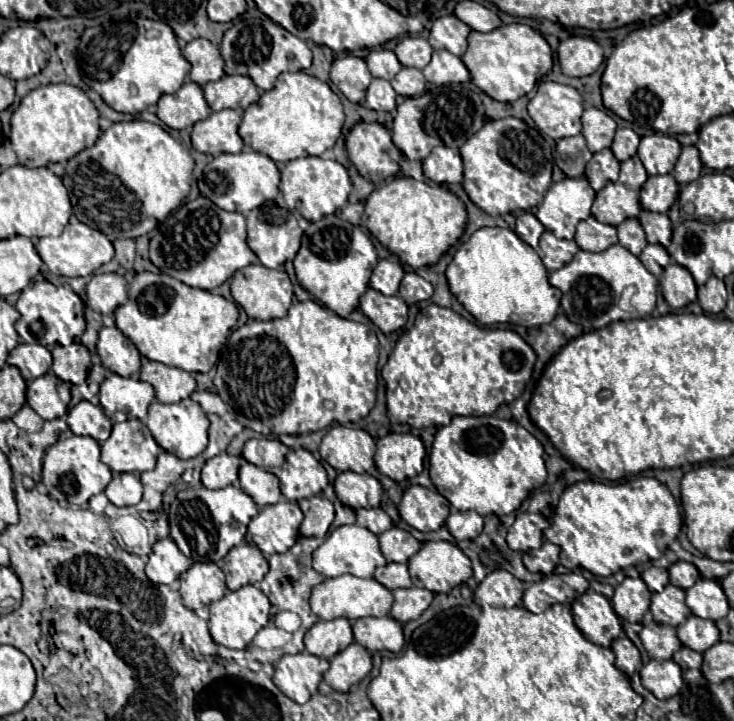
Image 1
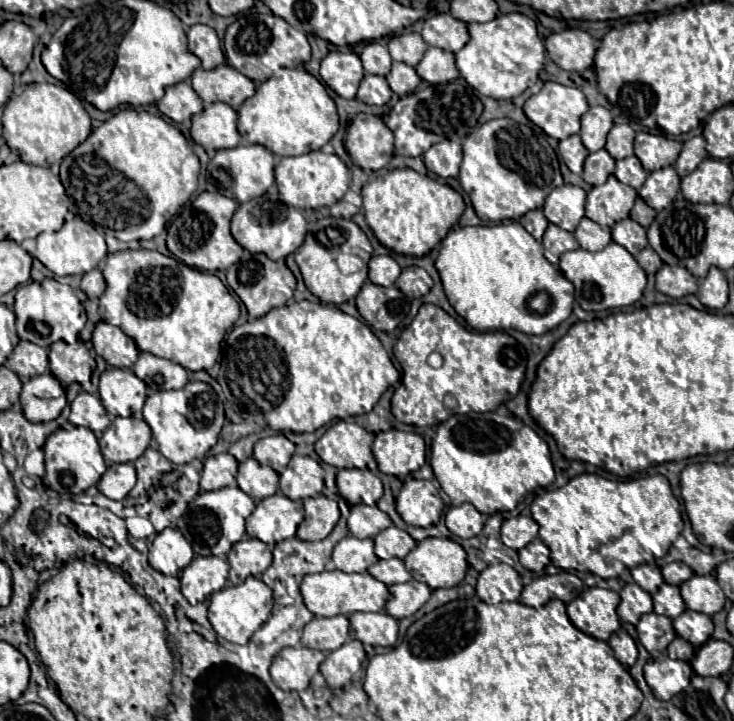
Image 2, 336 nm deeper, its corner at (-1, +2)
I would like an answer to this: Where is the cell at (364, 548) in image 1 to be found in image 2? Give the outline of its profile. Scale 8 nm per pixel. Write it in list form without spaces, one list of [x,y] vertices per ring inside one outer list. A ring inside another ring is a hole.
[[[346,536],[334,546],[334,552],[332,552],[334,566],[348,574],[354,574],[354,572],[362,574],[376,560],[378,556],[374,554],[374,542],[370,538]]]

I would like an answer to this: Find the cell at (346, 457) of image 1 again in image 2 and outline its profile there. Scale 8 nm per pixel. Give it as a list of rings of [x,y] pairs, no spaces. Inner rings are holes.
[[[338,420],[334,422],[326,432],[324,436],[316,442],[316,454],[320,456],[322,462],[330,464],[330,466],[336,466],[336,468],[368,468],[372,472],[378,472],[376,468],[376,460],[372,456],[372,446],[374,442],[374,434],[364,430],[362,426],[358,424],[352,424],[352,422],[344,422],[344,420]]]

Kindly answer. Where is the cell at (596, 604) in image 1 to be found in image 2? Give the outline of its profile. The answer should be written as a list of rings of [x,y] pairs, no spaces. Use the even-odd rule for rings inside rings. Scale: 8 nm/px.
[[[586,588],[568,604],[568,618],[584,634],[608,640],[612,632],[620,628],[616,606],[620,602],[618,592],[606,588]]]

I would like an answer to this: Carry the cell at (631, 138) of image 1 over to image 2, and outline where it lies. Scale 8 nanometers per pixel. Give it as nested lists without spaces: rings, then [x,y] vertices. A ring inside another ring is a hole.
[[[616,124],[612,126],[604,148],[610,152],[614,160],[622,160],[634,154],[634,138],[636,138],[636,132],[628,124]]]

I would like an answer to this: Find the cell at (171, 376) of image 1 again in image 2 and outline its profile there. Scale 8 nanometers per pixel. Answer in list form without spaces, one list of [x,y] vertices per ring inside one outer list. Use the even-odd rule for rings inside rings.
[[[140,352],[138,362],[132,370],[152,390],[176,390],[186,386],[188,382],[188,372],[180,364],[174,364],[148,352]]]

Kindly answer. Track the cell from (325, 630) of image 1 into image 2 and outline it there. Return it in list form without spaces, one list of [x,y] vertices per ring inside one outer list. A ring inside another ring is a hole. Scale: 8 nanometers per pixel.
[[[342,614],[332,618],[314,618],[304,626],[302,644],[306,648],[332,652],[350,638],[348,628],[350,628],[350,622]]]

